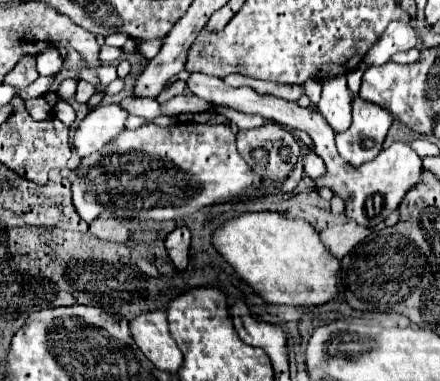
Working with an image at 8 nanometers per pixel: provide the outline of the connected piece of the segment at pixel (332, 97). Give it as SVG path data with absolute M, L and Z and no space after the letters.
M336 75L324 79L320 101L316 103L318 113L328 121L328 125L340 133L350 127L350 91L346 87L346 75Z

